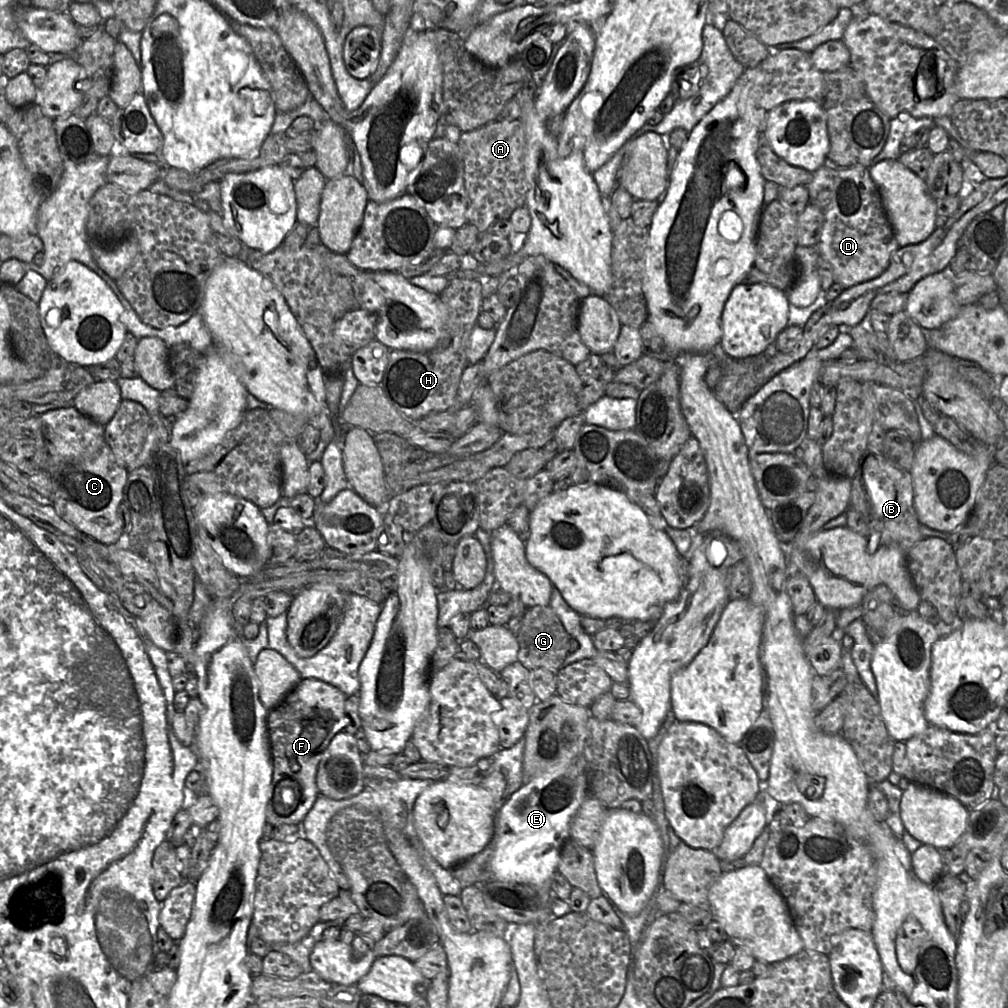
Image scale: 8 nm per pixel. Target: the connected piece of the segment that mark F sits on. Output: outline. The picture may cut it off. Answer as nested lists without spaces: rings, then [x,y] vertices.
[[[301,679],[267,715],[267,733],[273,763],[266,805],[266,822],[272,826],[301,824],[319,792],[316,775],[322,754],[332,738],[344,728],[347,696],[324,681]]]

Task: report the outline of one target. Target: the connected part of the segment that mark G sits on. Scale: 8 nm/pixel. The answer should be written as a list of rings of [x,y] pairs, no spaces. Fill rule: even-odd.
[[[550,605],[528,607],[516,637],[519,643],[518,660],[528,670],[545,668],[554,673],[563,667],[563,662],[569,655],[572,638]]]

